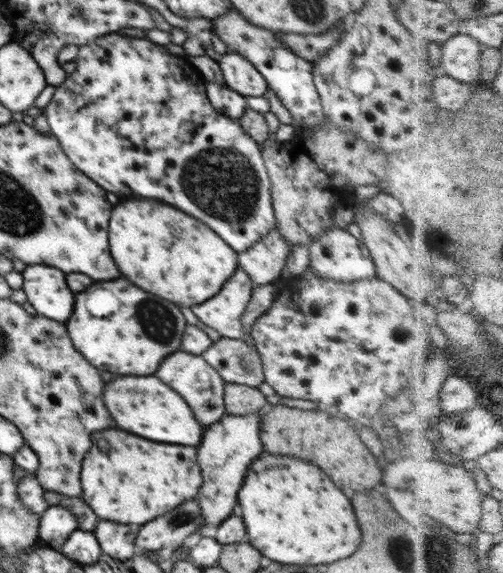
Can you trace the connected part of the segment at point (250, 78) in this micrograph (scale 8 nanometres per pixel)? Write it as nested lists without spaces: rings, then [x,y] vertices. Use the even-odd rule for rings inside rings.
[[[227,52],[218,62],[224,83],[240,95],[264,96],[268,84],[263,75],[240,54]]]

